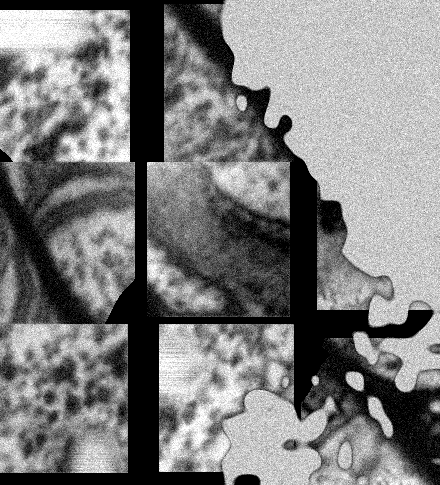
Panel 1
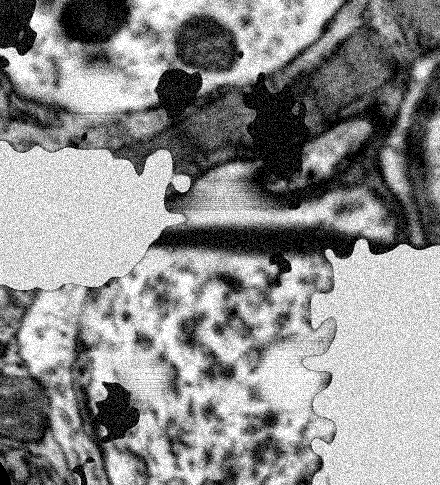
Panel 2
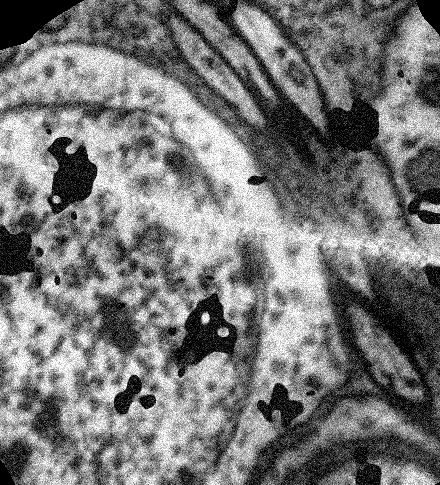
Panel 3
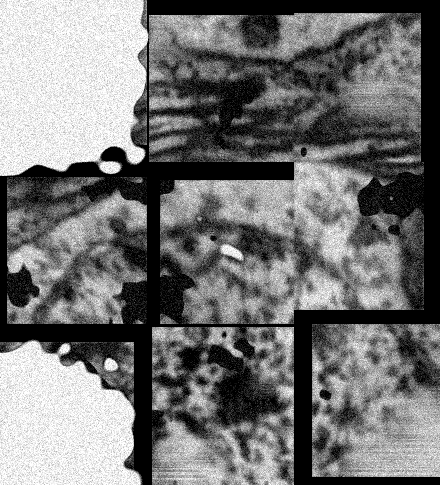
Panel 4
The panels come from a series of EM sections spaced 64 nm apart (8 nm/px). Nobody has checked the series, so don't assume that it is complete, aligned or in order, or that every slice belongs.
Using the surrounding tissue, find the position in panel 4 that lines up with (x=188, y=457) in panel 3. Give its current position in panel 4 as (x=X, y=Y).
(x=404, y=367)

